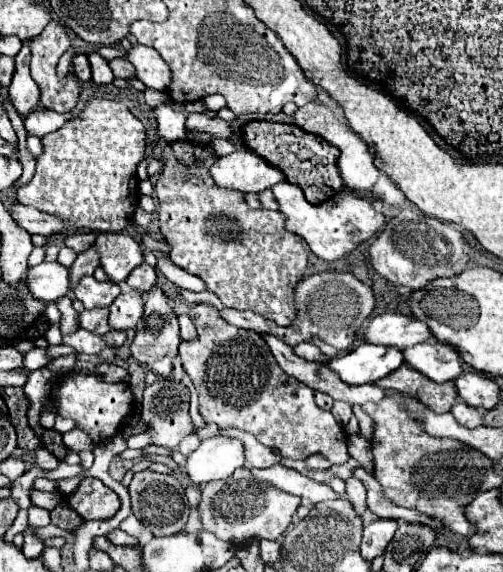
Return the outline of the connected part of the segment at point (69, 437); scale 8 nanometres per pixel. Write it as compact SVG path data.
M74 429L74 431L64 433L62 439L64 439L64 445L66 445L68 449L76 451L76 453L80 453L80 451L84 451L84 449L90 449L90 451L94 449L92 439L90 439L84 431L80 431L80 429Z

